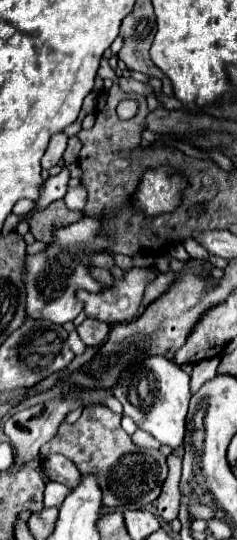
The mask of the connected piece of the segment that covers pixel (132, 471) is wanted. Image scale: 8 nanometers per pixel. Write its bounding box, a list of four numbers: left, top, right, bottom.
[40,404,168,510]

